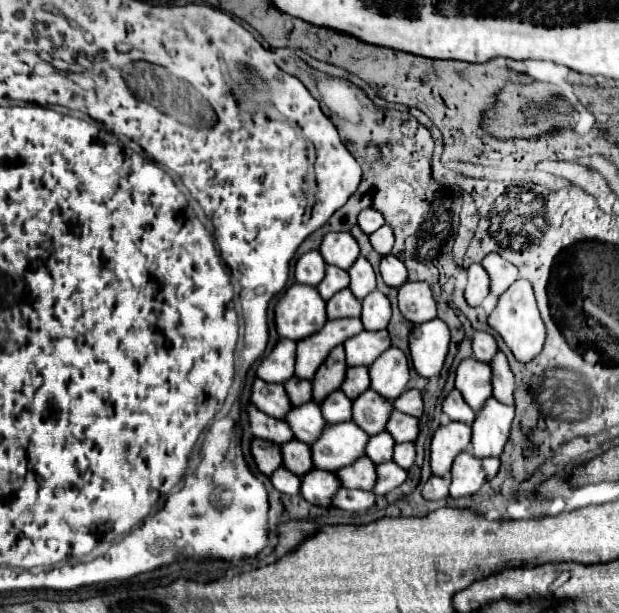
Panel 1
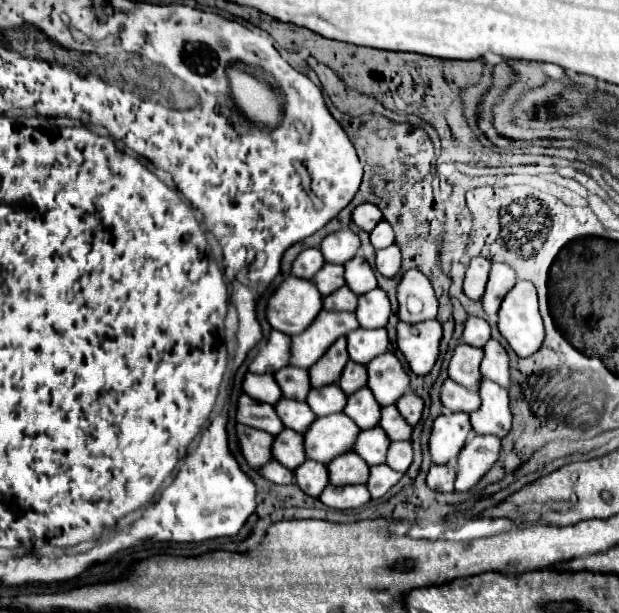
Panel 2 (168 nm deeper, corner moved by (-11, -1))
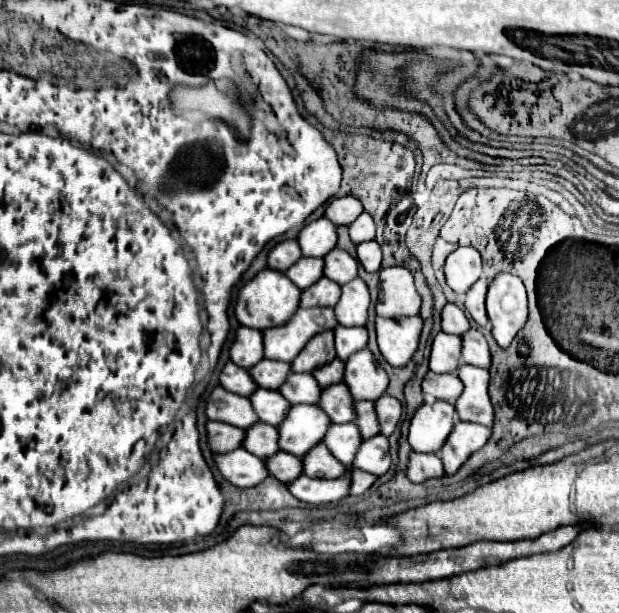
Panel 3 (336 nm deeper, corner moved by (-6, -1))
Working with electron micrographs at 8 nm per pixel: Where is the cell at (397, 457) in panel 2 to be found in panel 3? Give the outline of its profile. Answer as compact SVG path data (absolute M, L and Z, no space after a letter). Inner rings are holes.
M377 434L375 438L363 440L355 460L353 460L355 468L361 468L369 474L375 476L383 476L389 468L391 468L391 456L389 456L389 442L385 436Z

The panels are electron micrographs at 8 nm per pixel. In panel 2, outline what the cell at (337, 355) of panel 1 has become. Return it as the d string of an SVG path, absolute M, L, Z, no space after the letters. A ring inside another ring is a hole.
M338 338L328 352L310 368L310 382L314 388L328 386L340 380L340 374L344 366L348 364L348 350L346 350L346 338Z

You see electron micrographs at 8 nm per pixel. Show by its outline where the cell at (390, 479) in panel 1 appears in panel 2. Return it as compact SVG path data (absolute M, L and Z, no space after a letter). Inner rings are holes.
M378 464L370 468L370 480L368 480L368 490L372 498L382 498L394 484L400 482L404 472L396 472L390 466Z

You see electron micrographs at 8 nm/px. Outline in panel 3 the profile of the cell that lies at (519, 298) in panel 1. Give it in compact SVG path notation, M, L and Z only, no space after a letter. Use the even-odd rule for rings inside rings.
M497 274L487 290L487 314L493 324L493 338L507 348L527 320L527 292L513 274Z

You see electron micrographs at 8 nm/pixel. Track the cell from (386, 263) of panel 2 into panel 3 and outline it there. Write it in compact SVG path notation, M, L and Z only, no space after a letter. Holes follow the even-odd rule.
M375 240L357 244L357 260L367 272L377 272L381 268L381 248Z

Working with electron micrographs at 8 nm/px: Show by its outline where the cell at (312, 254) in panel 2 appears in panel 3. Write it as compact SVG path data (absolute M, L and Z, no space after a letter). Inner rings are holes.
M283 240L283 242L277 242L267 252L267 266L273 270L279 270L279 272L285 272L299 258L301 258L299 244L295 240Z

